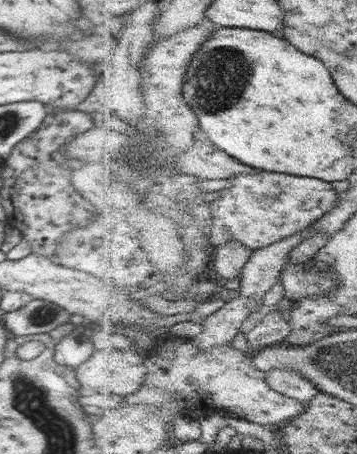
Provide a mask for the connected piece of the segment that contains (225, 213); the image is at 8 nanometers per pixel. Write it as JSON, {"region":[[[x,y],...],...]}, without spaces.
{"region":[[[265,170],[262,173],[242,173],[229,179],[233,187],[221,191],[221,197],[211,202],[214,213],[213,248],[219,248],[232,239],[253,250],[273,245],[311,228],[338,204],[339,194],[331,181],[318,177]]]}

